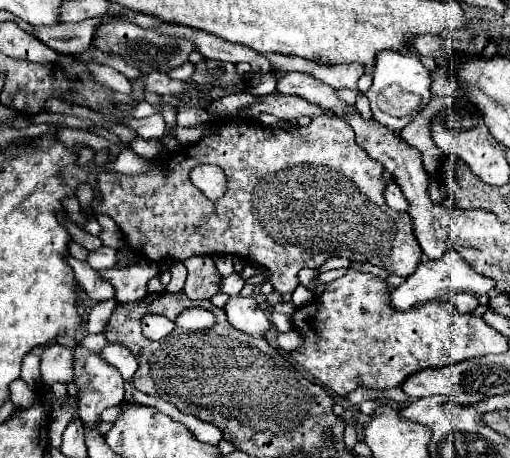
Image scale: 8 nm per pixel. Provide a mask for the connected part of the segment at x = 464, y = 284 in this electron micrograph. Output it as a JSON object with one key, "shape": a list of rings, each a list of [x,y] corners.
{"shape":[[[448,249],[438,261],[424,261],[424,263],[420,263],[416,273],[410,275],[400,287],[396,287],[390,293],[390,305],[396,311],[408,311],[408,309],[412,309],[416,305],[434,301],[436,297],[440,299],[440,297],[448,295],[450,291],[456,291],[456,293],[468,291],[468,293],[474,293],[474,295],[484,295],[492,287],[494,287],[494,279],[478,275],[476,271],[472,271],[472,267],[468,263],[464,263],[460,253],[456,253],[454,249]]]}

